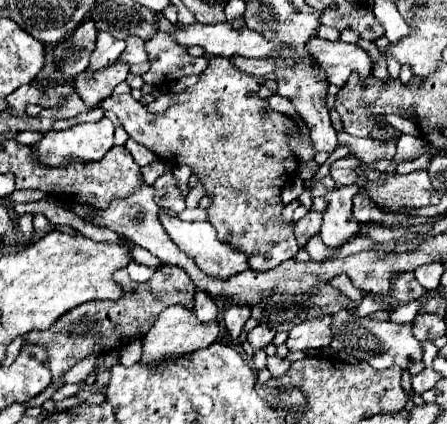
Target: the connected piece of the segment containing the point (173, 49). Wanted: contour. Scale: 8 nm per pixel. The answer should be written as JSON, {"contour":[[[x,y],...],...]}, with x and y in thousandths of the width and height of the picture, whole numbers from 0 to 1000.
{"contour":[[[349,75],[349,85],[331,94],[331,137],[336,165],[318,179],[318,189],[340,203],[362,203],[367,193],[389,193],[425,175],[447,175],[465,156],[461,137],[425,132],[421,118],[389,99],[376,75]]]}

